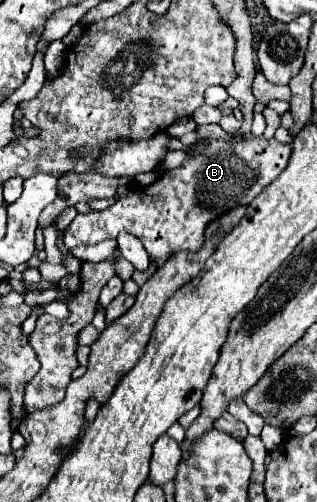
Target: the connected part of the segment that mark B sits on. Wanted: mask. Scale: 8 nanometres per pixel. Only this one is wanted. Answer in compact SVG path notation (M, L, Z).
M246 134L246 142L210 140L202 154L186 158L180 168L166 170L154 184L142 190L130 186L130 192L118 196L118 200L102 212L78 214L64 232L64 244L72 250L80 244L88 246L118 238L118 232L126 230L140 238L150 258L162 266L164 260L180 248L198 250L204 242L204 228L208 222L230 208L250 204L276 176L280 176L288 166L290 154L290 144L254 134Z

